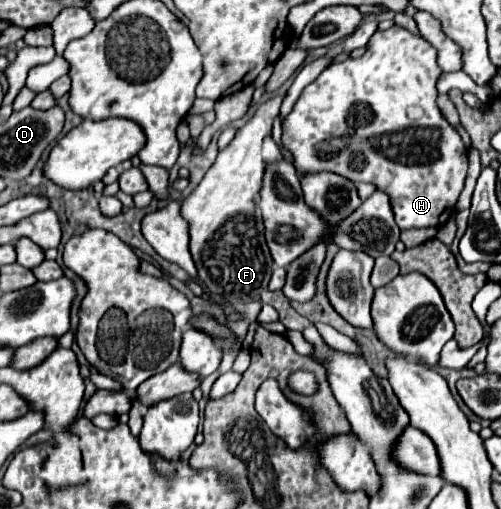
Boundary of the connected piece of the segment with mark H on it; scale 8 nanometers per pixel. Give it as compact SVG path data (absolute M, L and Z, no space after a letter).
M400 26L374 32L364 56L330 64L296 100L292 112L282 120L282 146L294 156L298 176L334 172L350 182L370 182L388 194L396 224L404 228L444 226L452 216L468 172L468 150L440 108L436 106L436 80L442 70L436 64L436 50Z

